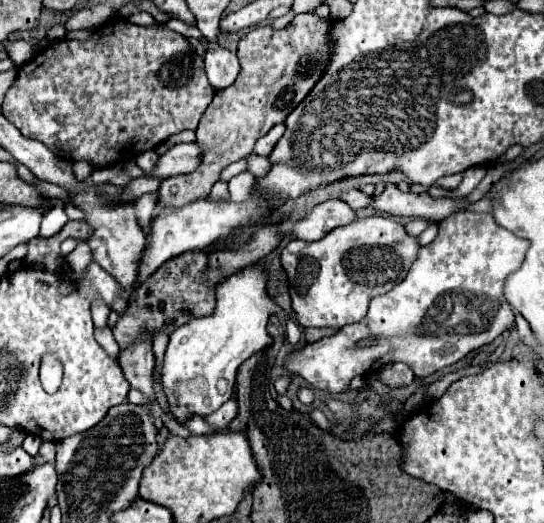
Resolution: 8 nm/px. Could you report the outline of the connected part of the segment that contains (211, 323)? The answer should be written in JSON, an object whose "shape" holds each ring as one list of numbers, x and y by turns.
{"shape":[[246,267,242,273,230,275,224,283,216,285,216,309,208,317,188,321,170,335,170,343,164,355,162,385,168,397,170,411,176,421,184,421,188,415,208,415,216,411,234,393,234,381,238,367,256,351,270,345,270,335,266,333,268,317,276,311,276,305,266,295,266,273,256,267]]}

